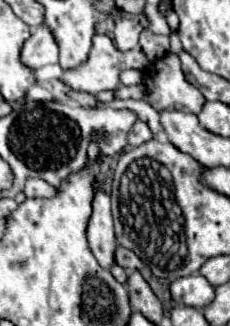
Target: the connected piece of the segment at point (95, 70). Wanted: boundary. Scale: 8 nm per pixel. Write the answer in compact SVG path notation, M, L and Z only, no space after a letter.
M96 34L94 42L92 42L92 50L88 54L88 60L82 62L78 68L72 70L64 70L64 74L60 76L60 80L70 86L72 90L78 92L88 92L88 94L98 94L102 90L114 90L118 86L118 74L126 68L144 68L148 66L148 58L142 52L142 48L134 48L130 52L120 52L116 50L116 46L112 44L112 40L104 34Z

